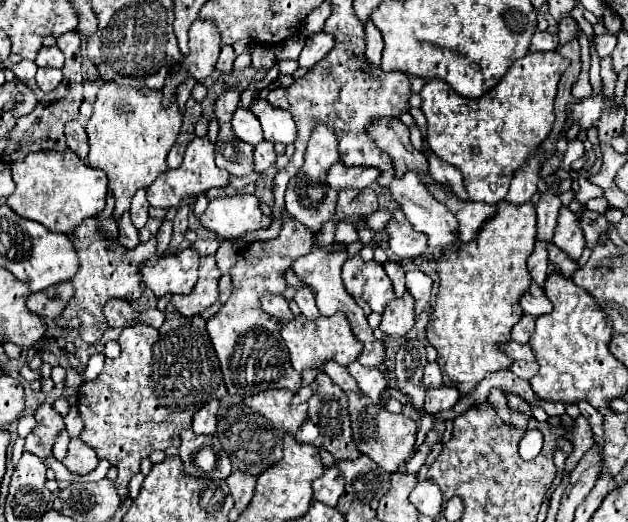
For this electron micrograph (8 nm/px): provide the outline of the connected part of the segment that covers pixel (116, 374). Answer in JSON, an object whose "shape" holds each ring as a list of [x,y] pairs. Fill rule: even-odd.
{"shape":[[[167,307],[165,315],[167,317],[161,329],[153,329],[149,325],[125,327],[119,337],[121,355],[117,359],[105,359],[101,375],[93,381],[81,383],[79,387],[77,409],[85,423],[79,439],[93,447],[99,459],[107,459],[109,463],[117,465],[119,475],[115,479],[115,487],[121,499],[127,499],[127,483],[135,473],[139,473],[139,461],[143,457],[149,457],[153,451],[159,449],[179,447],[179,431],[191,427],[193,413],[201,409],[207,401],[227,395],[215,349],[205,331],[205,319],[201,319],[199,315],[187,319],[179,315],[173,307]]]}

